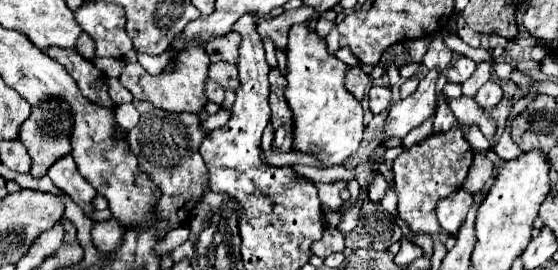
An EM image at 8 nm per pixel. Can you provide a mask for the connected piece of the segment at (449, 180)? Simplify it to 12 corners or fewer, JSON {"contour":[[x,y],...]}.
{"contour":[[462,126],[394,160],[398,214],[436,236],[436,202],[472,164]]}

